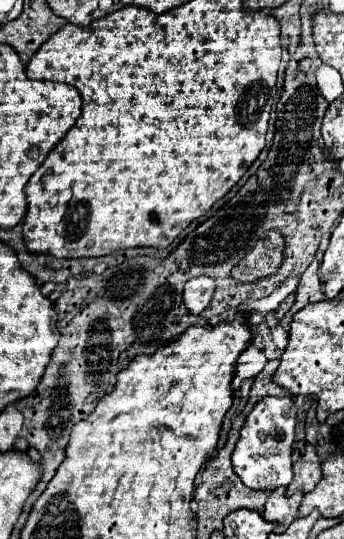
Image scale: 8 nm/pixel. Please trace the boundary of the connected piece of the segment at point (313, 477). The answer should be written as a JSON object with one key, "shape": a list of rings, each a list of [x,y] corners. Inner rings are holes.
{"shape":[[[306,444],[304,454],[300,454],[294,460],[294,480],[288,486],[288,496],[292,496],[294,492],[310,492],[316,488],[316,484],[322,478],[322,470],[320,470],[320,458],[318,452],[312,444]]]}

